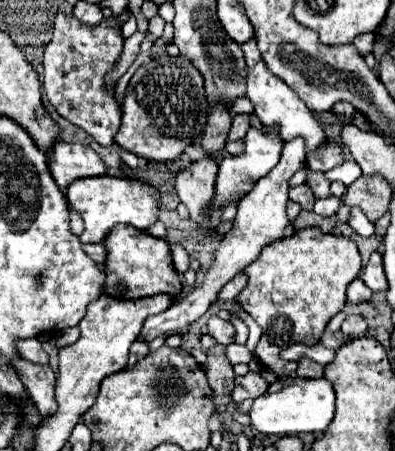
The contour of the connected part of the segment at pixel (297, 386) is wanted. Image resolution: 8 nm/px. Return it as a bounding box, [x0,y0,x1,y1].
[250,376,334,434]

